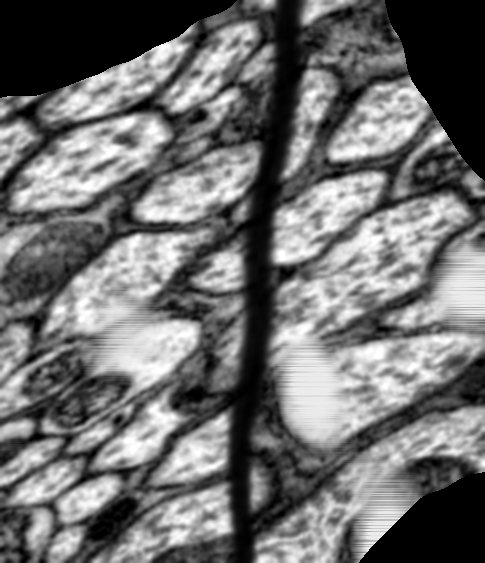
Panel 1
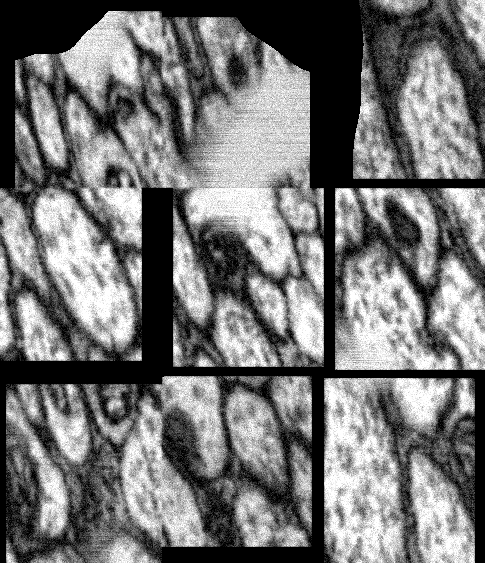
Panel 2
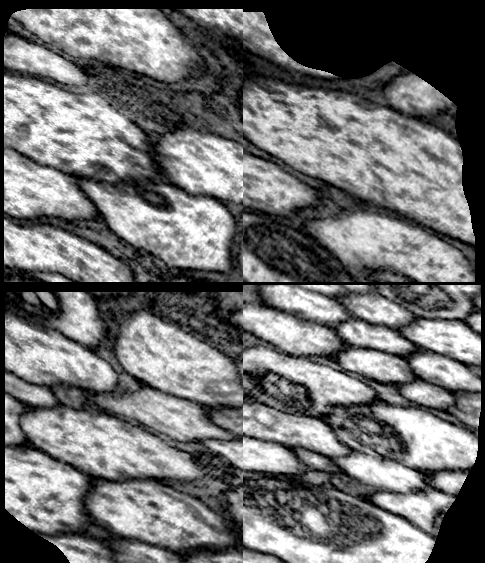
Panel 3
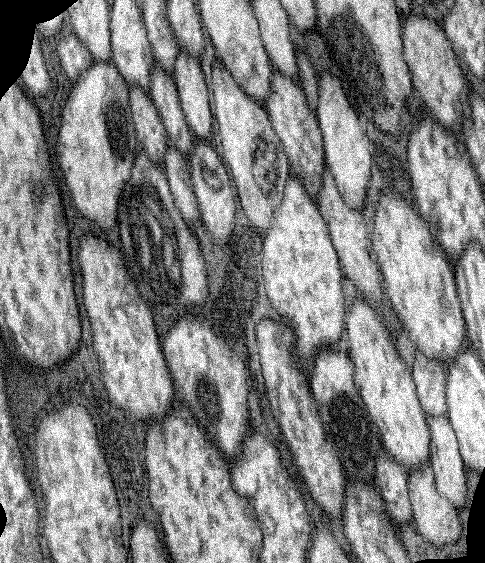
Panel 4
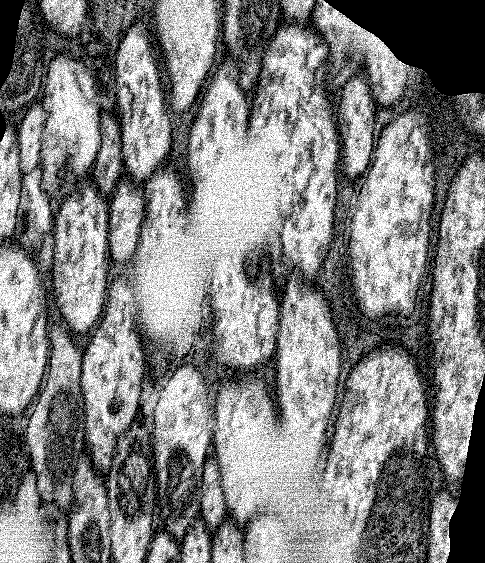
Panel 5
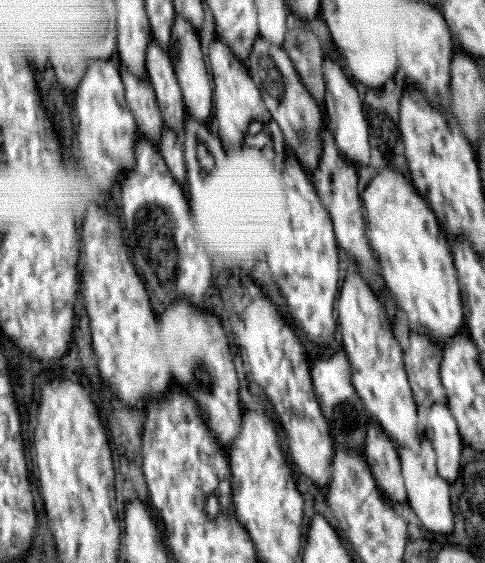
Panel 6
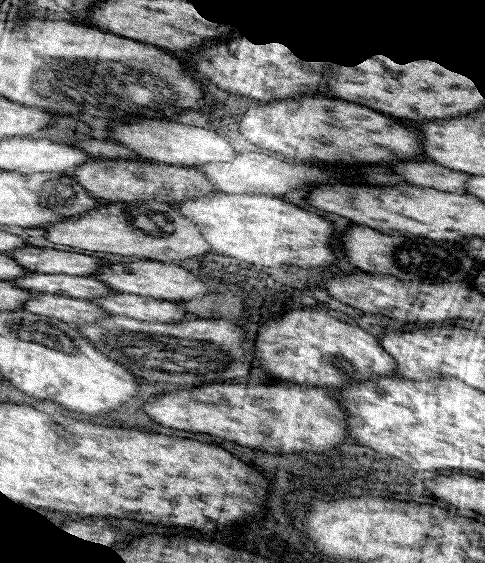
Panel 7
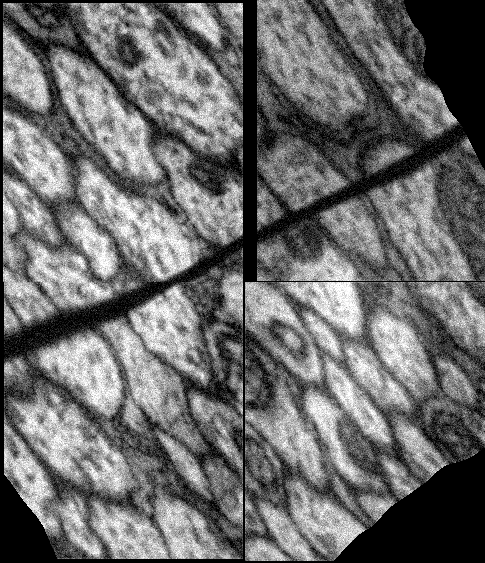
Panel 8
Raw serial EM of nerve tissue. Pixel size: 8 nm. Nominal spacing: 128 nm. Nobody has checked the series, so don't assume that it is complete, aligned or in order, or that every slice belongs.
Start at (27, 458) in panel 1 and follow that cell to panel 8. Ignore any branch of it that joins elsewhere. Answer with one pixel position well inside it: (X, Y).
(373, 424)

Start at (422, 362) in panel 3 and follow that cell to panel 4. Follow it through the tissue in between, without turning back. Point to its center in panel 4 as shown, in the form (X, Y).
(166, 48)

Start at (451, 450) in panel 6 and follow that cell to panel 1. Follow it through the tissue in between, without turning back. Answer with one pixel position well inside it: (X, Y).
(268, 51)

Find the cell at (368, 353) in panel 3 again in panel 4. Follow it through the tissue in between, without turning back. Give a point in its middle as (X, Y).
(192, 85)

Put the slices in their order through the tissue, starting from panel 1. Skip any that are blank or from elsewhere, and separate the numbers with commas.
1, 5, 8, 6, 2, 4, 7, 3

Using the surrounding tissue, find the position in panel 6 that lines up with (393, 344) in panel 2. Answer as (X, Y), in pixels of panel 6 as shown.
(187, 510)

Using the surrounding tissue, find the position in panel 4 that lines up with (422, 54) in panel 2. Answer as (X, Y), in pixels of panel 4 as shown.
(66, 396)

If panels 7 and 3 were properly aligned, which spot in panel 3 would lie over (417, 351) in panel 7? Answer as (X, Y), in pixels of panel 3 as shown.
(52, 202)

